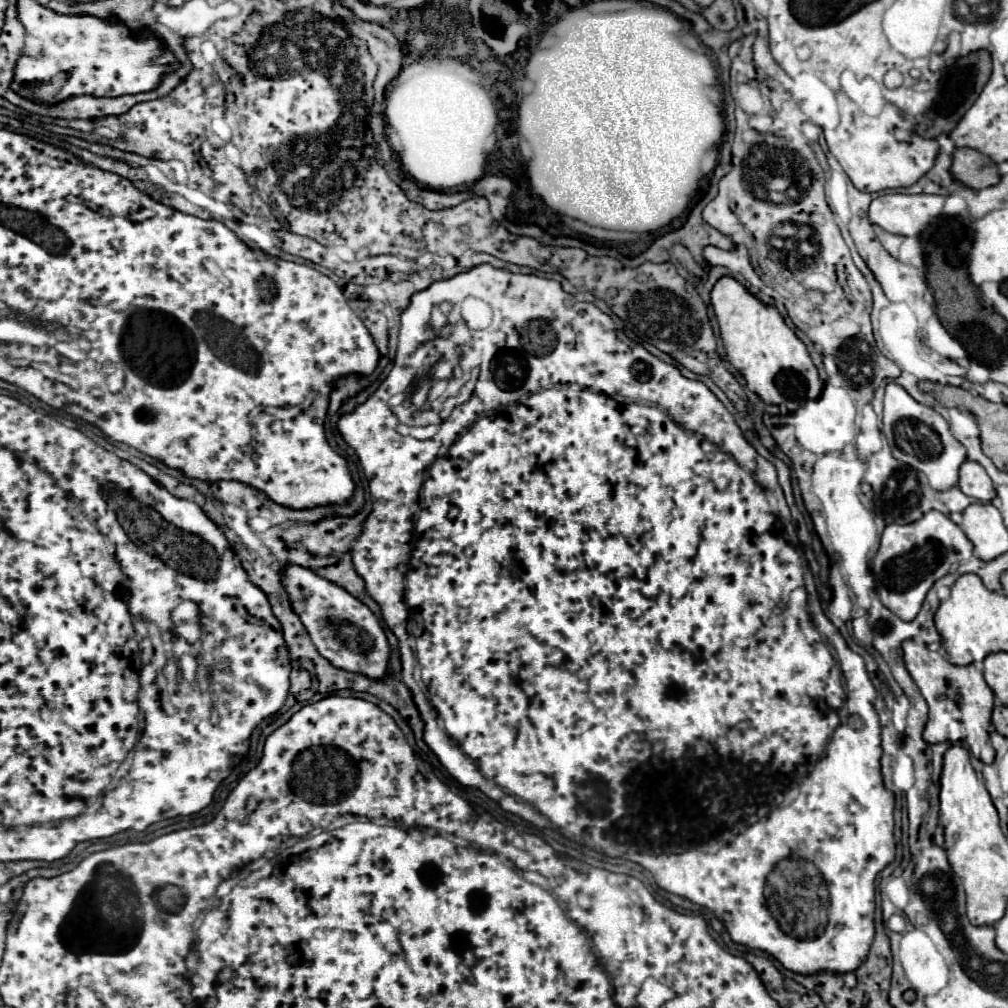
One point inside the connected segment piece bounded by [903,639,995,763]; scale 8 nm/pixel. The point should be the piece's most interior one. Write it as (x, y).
(960, 703)

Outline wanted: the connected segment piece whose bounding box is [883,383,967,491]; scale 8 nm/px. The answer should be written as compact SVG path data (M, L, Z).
M889 383L885 389L885 411L883 411L883 433L891 445L895 459L923 471L929 485L937 491L953 487L959 479L959 467L967 459L965 447L951 435L945 419L931 407L917 403L901 385Z

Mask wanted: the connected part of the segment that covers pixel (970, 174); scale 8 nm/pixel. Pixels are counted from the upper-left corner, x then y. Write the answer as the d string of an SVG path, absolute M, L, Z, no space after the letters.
M955 149L951 173L957 181L973 189L985 189L1001 181L1001 173L993 159L975 149Z

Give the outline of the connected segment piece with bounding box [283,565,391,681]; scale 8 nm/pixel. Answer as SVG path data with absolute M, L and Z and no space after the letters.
M289 565L285 569L285 589L291 597L291 605L295 613L301 617L305 629L309 631L311 641L319 649L319 653L337 669L361 673L373 681L383 681L391 675L389 669L389 657L391 657L391 645L377 621L377 617L371 613L367 605L363 605L359 599L351 597L345 589L339 585L315 575L311 569Z

